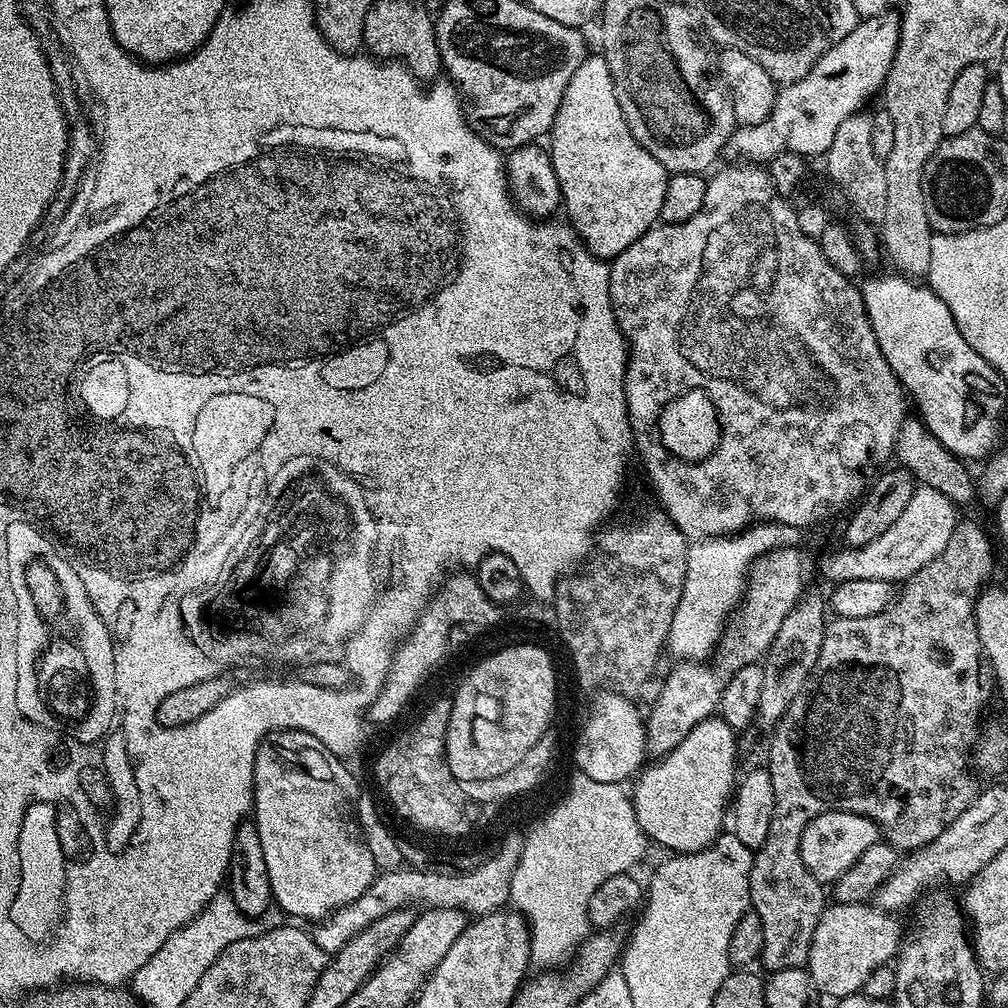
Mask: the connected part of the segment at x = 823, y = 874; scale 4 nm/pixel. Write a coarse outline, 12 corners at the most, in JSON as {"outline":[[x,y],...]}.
{"outline":[[863,811],[823,812],[802,830],[802,862],[831,886],[878,843]]}

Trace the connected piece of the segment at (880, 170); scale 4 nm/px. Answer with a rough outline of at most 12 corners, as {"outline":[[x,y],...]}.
{"outline":[[856,112],[830,142],[828,176],[861,221],[886,214],[886,170],[872,117]]}

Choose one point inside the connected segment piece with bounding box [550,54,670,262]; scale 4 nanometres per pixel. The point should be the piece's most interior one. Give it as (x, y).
(612, 188)

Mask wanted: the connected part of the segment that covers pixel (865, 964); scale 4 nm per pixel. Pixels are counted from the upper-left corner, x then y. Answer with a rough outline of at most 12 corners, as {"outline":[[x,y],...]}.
{"outline":[[829,903],[807,970],[821,997],[855,996],[899,953],[871,903]]}

